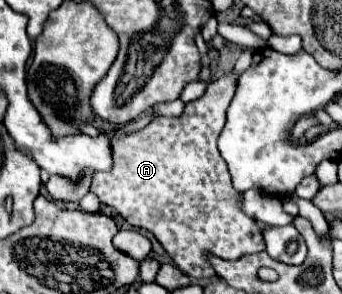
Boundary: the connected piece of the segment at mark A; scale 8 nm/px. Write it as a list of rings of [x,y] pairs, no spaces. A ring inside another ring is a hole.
[[[228,73],[216,81],[210,81],[206,93],[186,103],[186,111],[180,117],[156,117],[142,131],[134,135],[126,135],[112,141],[112,159],[114,171],[96,173],[96,181],[92,181],[90,191],[98,195],[100,203],[114,207],[132,227],[140,227],[150,231],[166,249],[166,253],[174,259],[180,271],[190,277],[212,277],[214,269],[206,261],[204,253],[210,251],[222,259],[240,259],[248,253],[264,251],[262,231],[254,225],[254,221],[244,215],[236,203],[238,193],[230,183],[230,173],[226,161],[218,151],[218,137],[226,123],[226,109],[234,97],[236,79],[234,73]]]

